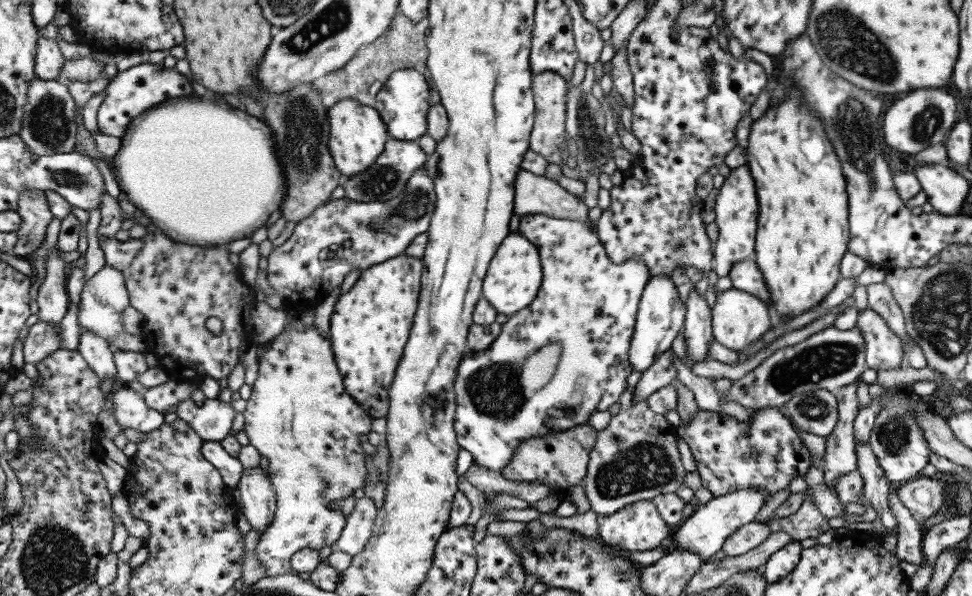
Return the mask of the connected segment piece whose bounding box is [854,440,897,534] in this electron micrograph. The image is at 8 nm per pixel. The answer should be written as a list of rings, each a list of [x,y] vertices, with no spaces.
[[[856,442],[856,468],[863,479],[863,497],[879,515],[879,520],[888,534],[896,528],[897,521],[889,510],[887,492],[889,481],[878,467],[875,455],[868,444]]]

